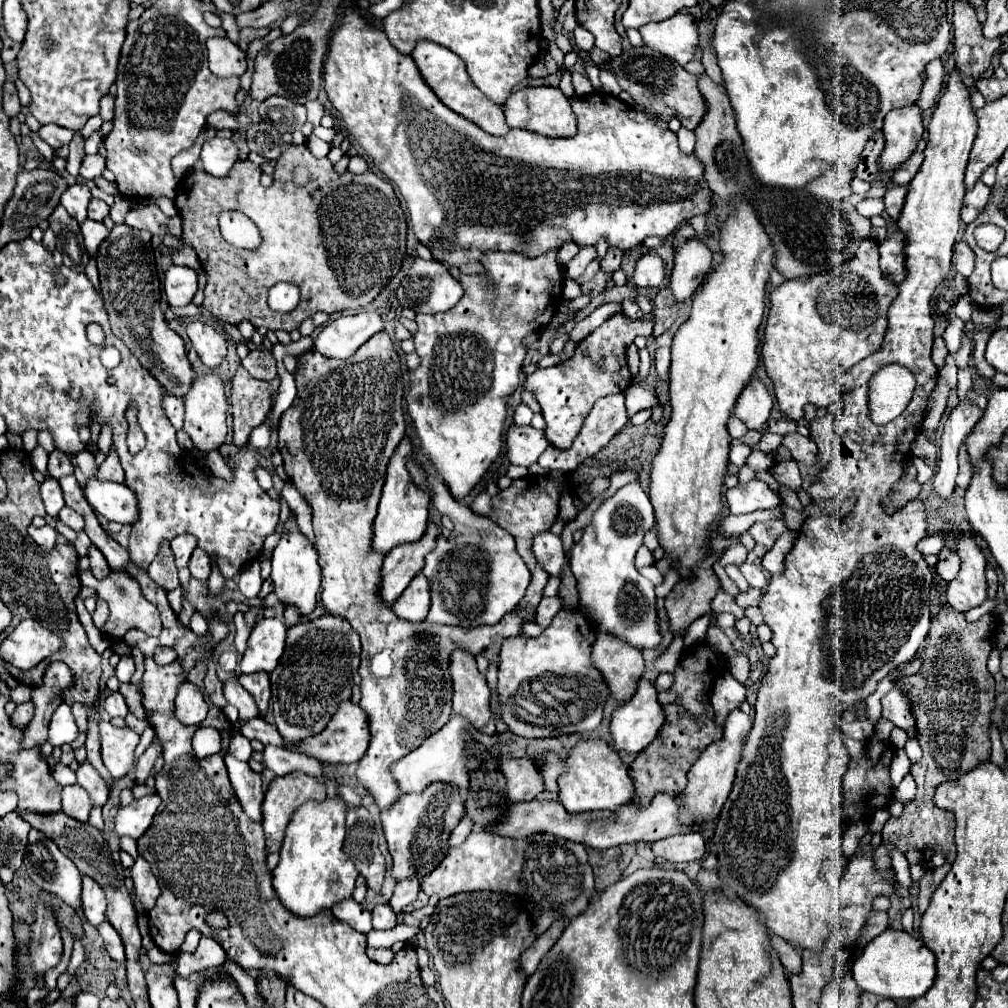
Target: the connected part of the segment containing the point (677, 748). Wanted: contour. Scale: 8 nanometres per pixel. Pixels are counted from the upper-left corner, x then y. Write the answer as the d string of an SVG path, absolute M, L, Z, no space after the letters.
M669 703L663 707L665 711L665 725L657 739L643 749L643 753L637 755L637 759L629 767L629 775L635 785L635 797L631 803L647 805L655 793L681 793L687 785L687 771L695 763L695 757L699 757L705 747L713 741L717 741L723 735L723 729L715 727L711 719L707 723L697 725L691 715L677 703Z

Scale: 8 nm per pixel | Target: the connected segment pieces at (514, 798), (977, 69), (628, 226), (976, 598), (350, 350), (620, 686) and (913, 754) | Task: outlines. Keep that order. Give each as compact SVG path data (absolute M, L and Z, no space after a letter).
M509 759L499 761L499 771L507 779L507 797L511 803L531 801L539 791L543 791L543 779L535 769L533 759Z
M955 1L955 15L953 15L953 29L955 29L955 41L953 41L953 57L955 57L955 65L957 69L971 77L971 79L981 79L981 75L991 67L991 55L999 49L1001 39L987 39L983 35L981 23L977 21L975 9L967 3L959 3Z
M347 7L343 23L337 29L333 29L333 33L329 37L329 51L325 55L325 75L323 75L323 79L325 79L327 97L329 97L331 105L341 113L341 117L345 121L345 129L349 131L349 135L355 137L355 141L365 151L365 155L371 159L371 163L393 185L399 187L403 199L407 201L407 209L411 213L411 225L413 225L415 237L433 253L435 261L439 261L447 267L461 267L469 261L481 261L481 257L487 251L507 251L507 253L521 253L521 255L527 255L527 257L537 257L537 255L543 255L551 249L559 249L569 241L577 243L579 247L589 247L589 245L597 245L599 239L605 239L609 243L609 247L621 249L625 253L625 251L641 245L647 235L673 235L681 221L691 219L693 215L699 215L699 213L707 213L709 207L711 207L711 189L707 187L707 181L703 181L703 165L699 165L699 161L693 155L687 157L685 153L679 151L677 135L669 131L667 121L651 119L647 113L635 111L627 103L621 103L621 99L617 99L615 95L591 93L587 97L571 99L571 105L575 107L575 115L577 115L577 127L579 127L575 137L547 139L547 137L541 137L539 133L525 131L525 129L509 129L509 133L503 135L503 137L489 135L479 125L475 125L473 121L457 115L447 105L443 105L439 101L439 97L435 93L431 93L431 87L423 81L413 57L399 53L389 43L389 39L385 37L385 33L381 29L371 27L351 7Z
M959 533L955 551L961 557L959 575L947 585L947 603L963 613L973 607L979 607L987 599L987 581L985 581L985 555L977 547L971 533Z
M379 313L341 315L319 331L315 337L315 351L323 353L325 357L347 359L381 329L383 321Z
M597 633L591 661L603 673L615 699L627 701L633 697L643 673L643 655L637 647L611 633Z
M909 738L907 740L904 751L907 753L912 764L919 761L922 757L922 749L915 738Z

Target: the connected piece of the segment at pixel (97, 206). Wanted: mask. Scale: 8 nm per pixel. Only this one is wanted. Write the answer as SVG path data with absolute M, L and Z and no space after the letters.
M91 199L89 203L89 219L93 221L103 221L109 215L109 205L101 199Z

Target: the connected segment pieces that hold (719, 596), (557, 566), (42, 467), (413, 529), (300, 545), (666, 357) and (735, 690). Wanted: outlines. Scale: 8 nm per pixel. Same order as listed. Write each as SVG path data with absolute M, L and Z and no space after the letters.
M719 587L719 591L715 593L713 601L711 601L711 613L717 615L717 613L731 613L735 615L735 619L743 619L745 617L745 611L735 603L735 597L725 593L723 587Z
M551 531L539 533L533 539L533 555L539 561L539 565L549 573L549 577L563 579L563 567L567 563L567 557L559 535Z
M37 447L31 453L31 461L33 461L33 469L37 469L39 473L47 473L47 451Z
M405 437L389 461L387 477L385 477L385 485L383 485L383 493L381 493L381 501L379 501L379 511L377 511L377 517L373 523L371 547L373 547L373 551L383 553L383 555L387 555L397 545L419 541L427 531L427 515L429 515L431 499L427 497L427 493L423 493L423 489L417 489L417 485L411 481L411 475L407 473L407 469L403 465L403 457L407 457L407 453L411 453L411 443Z
M287 531L279 545L273 549L271 557L271 579L275 583L275 593L283 603L293 603L301 609L301 615L309 615L317 605L317 591L321 585L321 569L317 563L315 545L301 531Z
M659 347L655 351L655 369L663 379L669 377L669 373L667 373L669 371L669 361L671 361L671 349L669 347Z
M727 671L715 681L711 695L709 695L709 705L713 707L713 721L715 725L723 727L725 719L731 711L739 709L741 703L745 701L745 685L741 685L733 675Z

